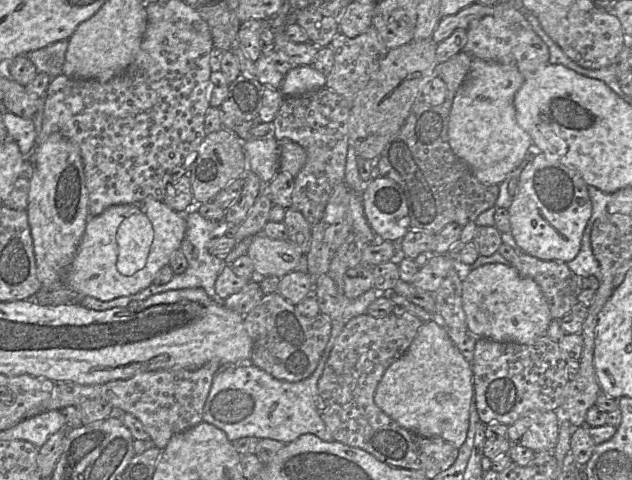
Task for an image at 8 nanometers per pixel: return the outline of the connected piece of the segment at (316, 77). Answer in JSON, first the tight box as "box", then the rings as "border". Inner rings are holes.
{"box":[279,65,326,97],"border":[[[312,65],[292,67],[286,74],[279,90],[285,97],[305,94],[324,88],[326,78]]]}

